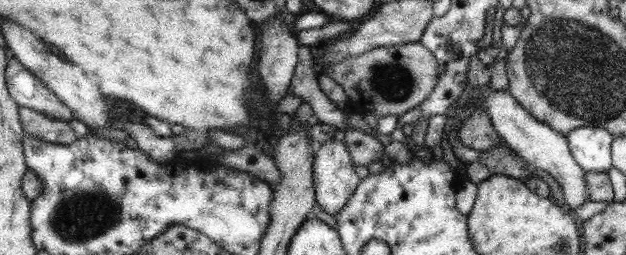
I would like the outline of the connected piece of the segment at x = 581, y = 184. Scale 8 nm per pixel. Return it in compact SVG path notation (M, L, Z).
M491 91L485 97L477 99L482 99L482 105L486 108L492 127L499 138L503 139L505 144L522 158L523 162L547 172L557 182L563 195L563 204L574 210L588 200L584 177L586 172L574 161L563 134L559 134L546 124L537 122L515 102L509 92Z

